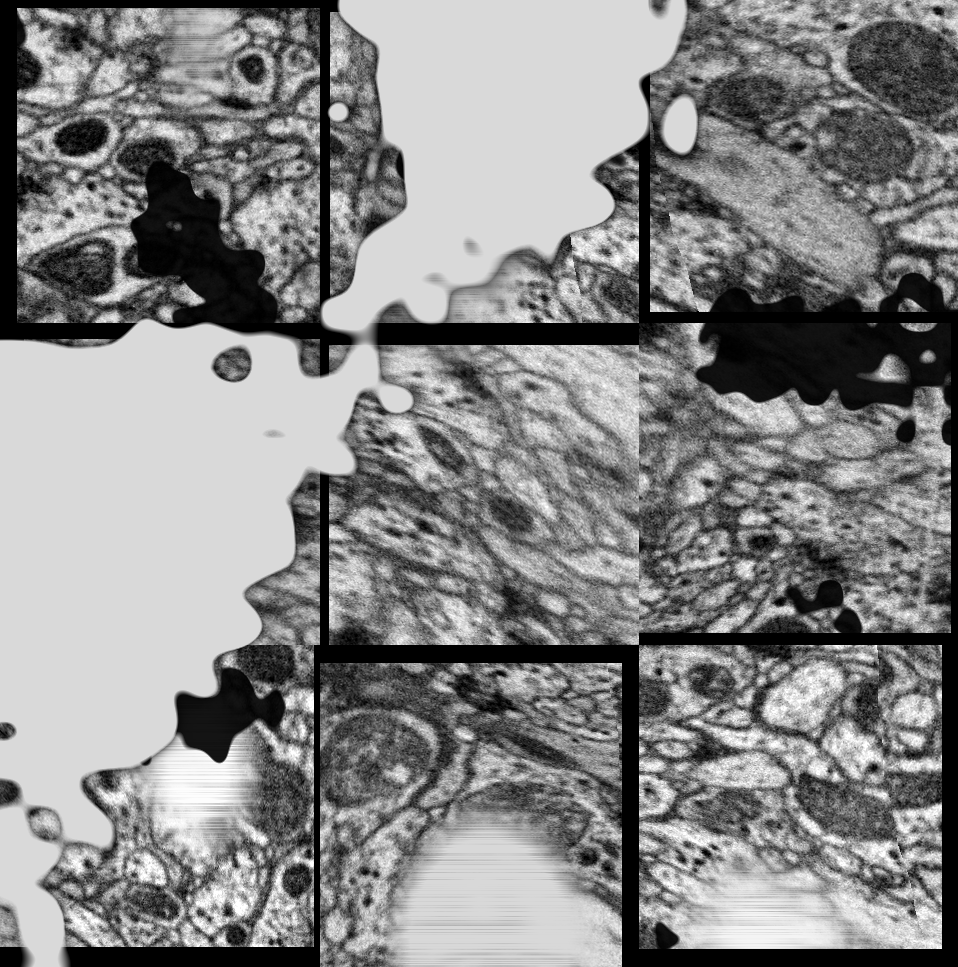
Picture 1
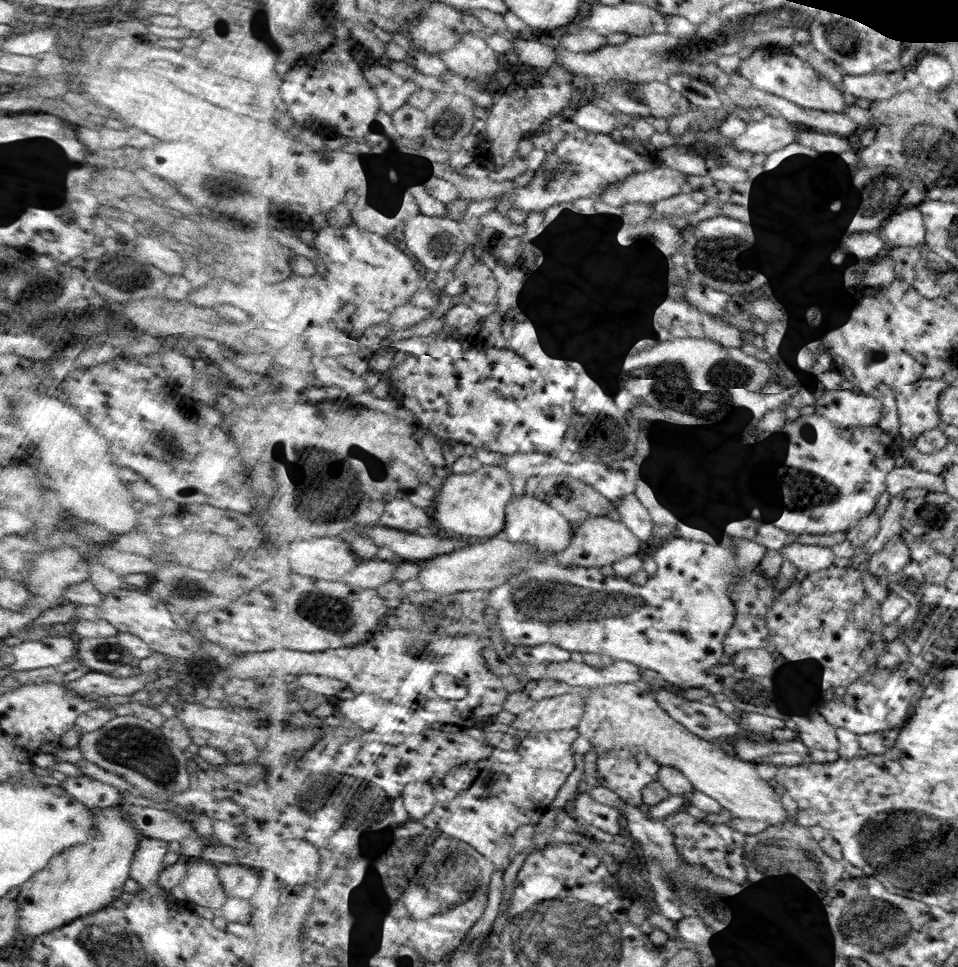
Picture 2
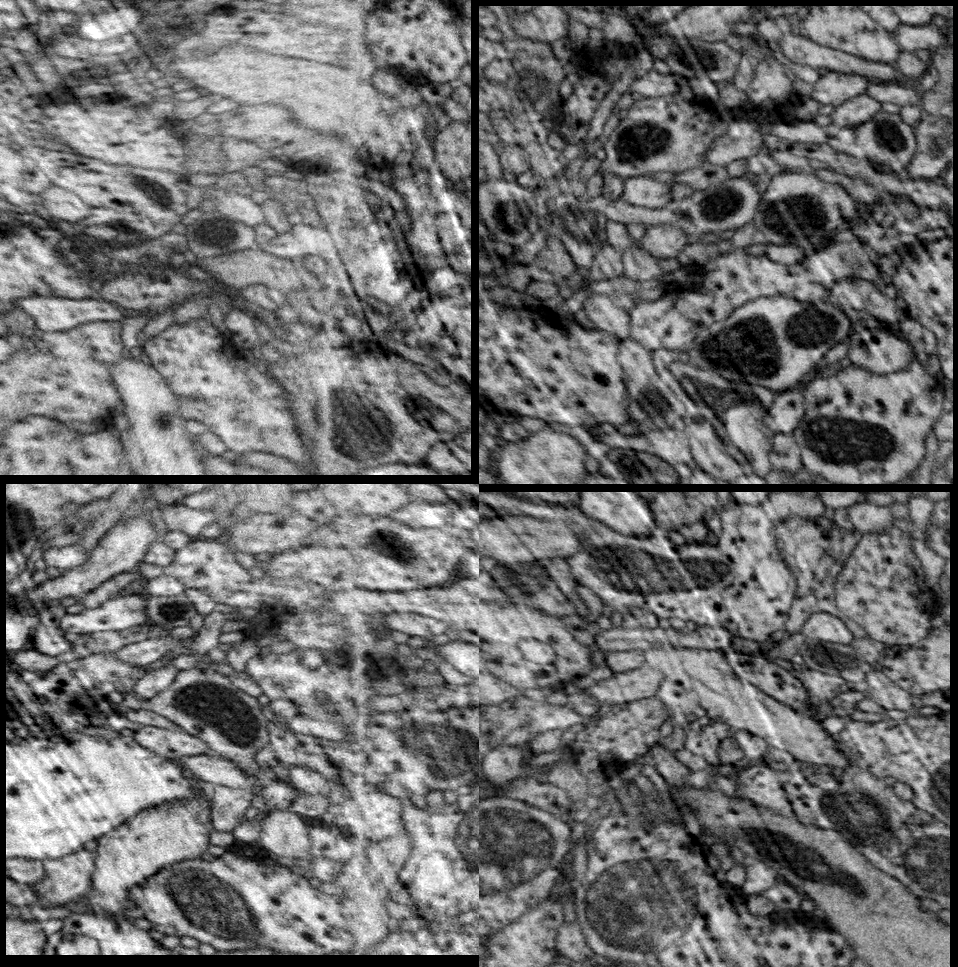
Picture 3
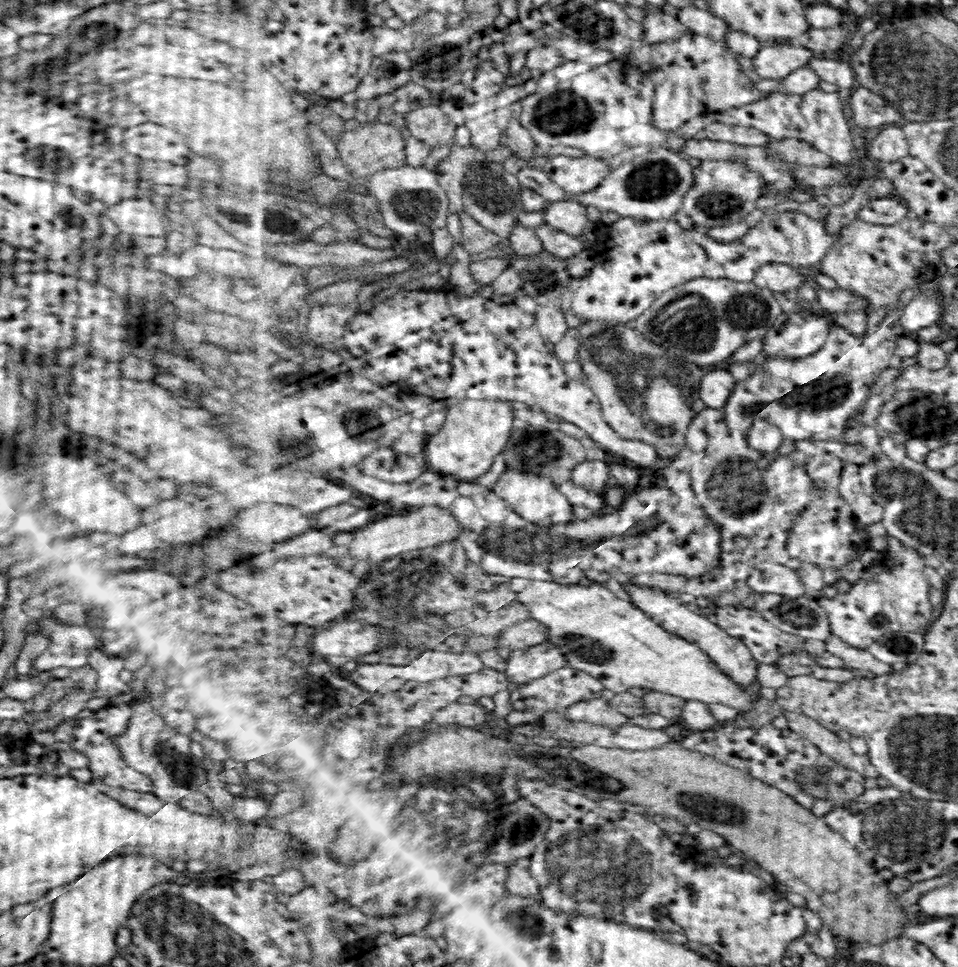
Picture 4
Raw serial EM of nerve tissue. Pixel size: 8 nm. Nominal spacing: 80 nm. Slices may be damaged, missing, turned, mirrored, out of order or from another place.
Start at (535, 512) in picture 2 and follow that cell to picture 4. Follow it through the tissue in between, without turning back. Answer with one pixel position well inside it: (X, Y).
(535, 498)

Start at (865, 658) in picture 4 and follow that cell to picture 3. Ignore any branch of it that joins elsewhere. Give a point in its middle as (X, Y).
(882, 689)

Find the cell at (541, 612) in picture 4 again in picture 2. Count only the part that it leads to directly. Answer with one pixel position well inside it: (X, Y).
(625, 717)

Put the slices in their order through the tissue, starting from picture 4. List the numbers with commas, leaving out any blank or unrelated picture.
4, 1, 3, 2

